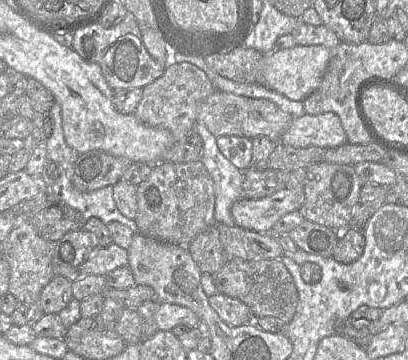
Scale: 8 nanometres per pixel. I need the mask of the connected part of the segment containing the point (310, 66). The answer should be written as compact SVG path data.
M296 45L288 49L274 50L263 54L255 83L290 100L303 102L320 85L329 59L330 49L324 45Z

